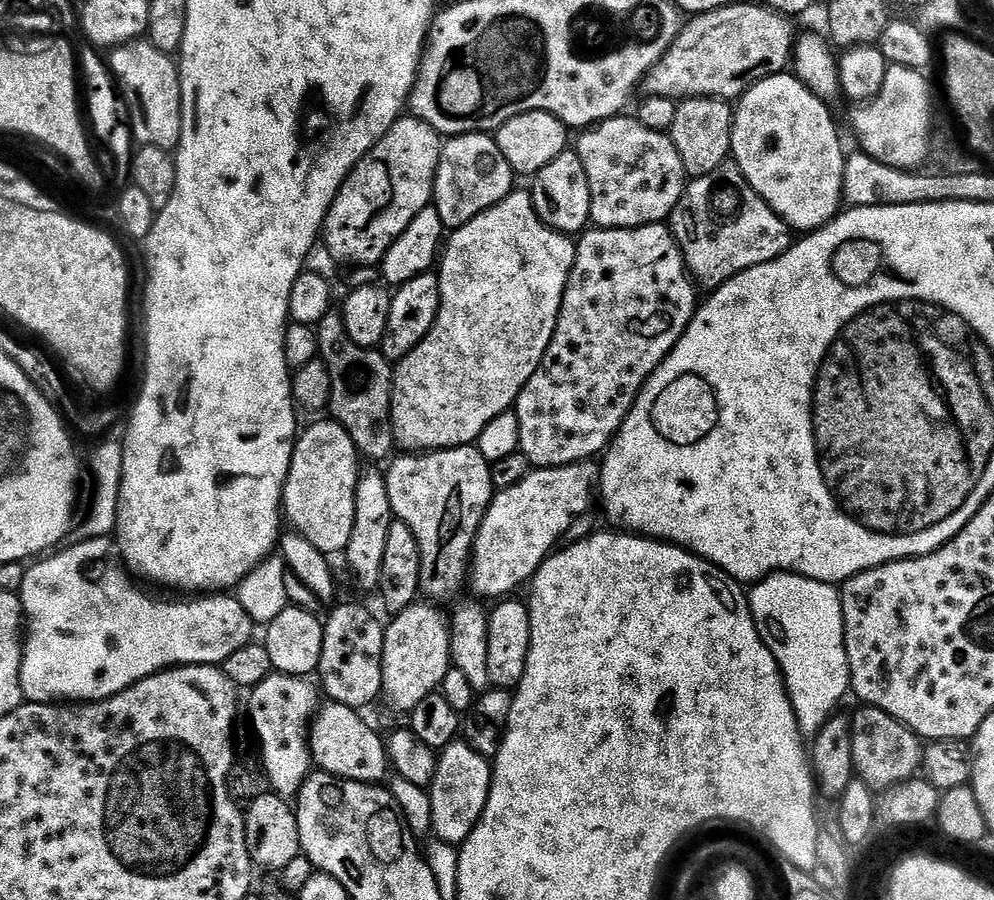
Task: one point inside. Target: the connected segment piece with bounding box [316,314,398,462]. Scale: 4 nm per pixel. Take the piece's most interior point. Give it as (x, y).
(360, 378)

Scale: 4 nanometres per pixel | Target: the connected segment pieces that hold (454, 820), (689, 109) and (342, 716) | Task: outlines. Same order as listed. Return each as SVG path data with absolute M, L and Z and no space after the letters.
M463 742L446 745L439 753L436 773L430 785L434 806L432 832L435 839L457 846L463 844L486 810L491 785L492 764L485 757L479 756L471 746Z
M690 96L677 103L670 135L678 158L682 158L685 177L705 176L710 170L718 170L718 166L729 163L733 115L733 105L719 96Z
M325 703L310 725L312 759L319 771L343 780L379 785L390 776L388 750L382 736L380 740L379 734L360 716L363 715L357 709L345 704Z

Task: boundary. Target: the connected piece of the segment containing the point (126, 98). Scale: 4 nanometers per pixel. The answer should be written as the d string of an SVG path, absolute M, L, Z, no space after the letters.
M147 38L117 44L110 56L110 71L118 81L135 143L169 150L177 148L182 130L182 90L177 61L169 53L155 48Z

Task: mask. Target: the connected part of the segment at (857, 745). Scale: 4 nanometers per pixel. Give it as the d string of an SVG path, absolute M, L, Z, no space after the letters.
M867 706L852 720L855 775L873 790L889 790L904 780L911 780L922 768L922 741L902 722L877 708Z

